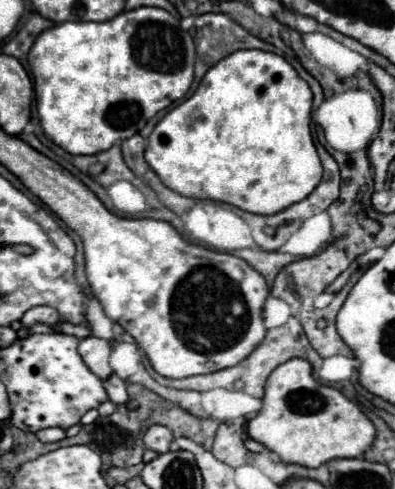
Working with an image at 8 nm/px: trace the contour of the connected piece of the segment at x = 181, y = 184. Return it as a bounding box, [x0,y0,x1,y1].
[145,49,323,215]

